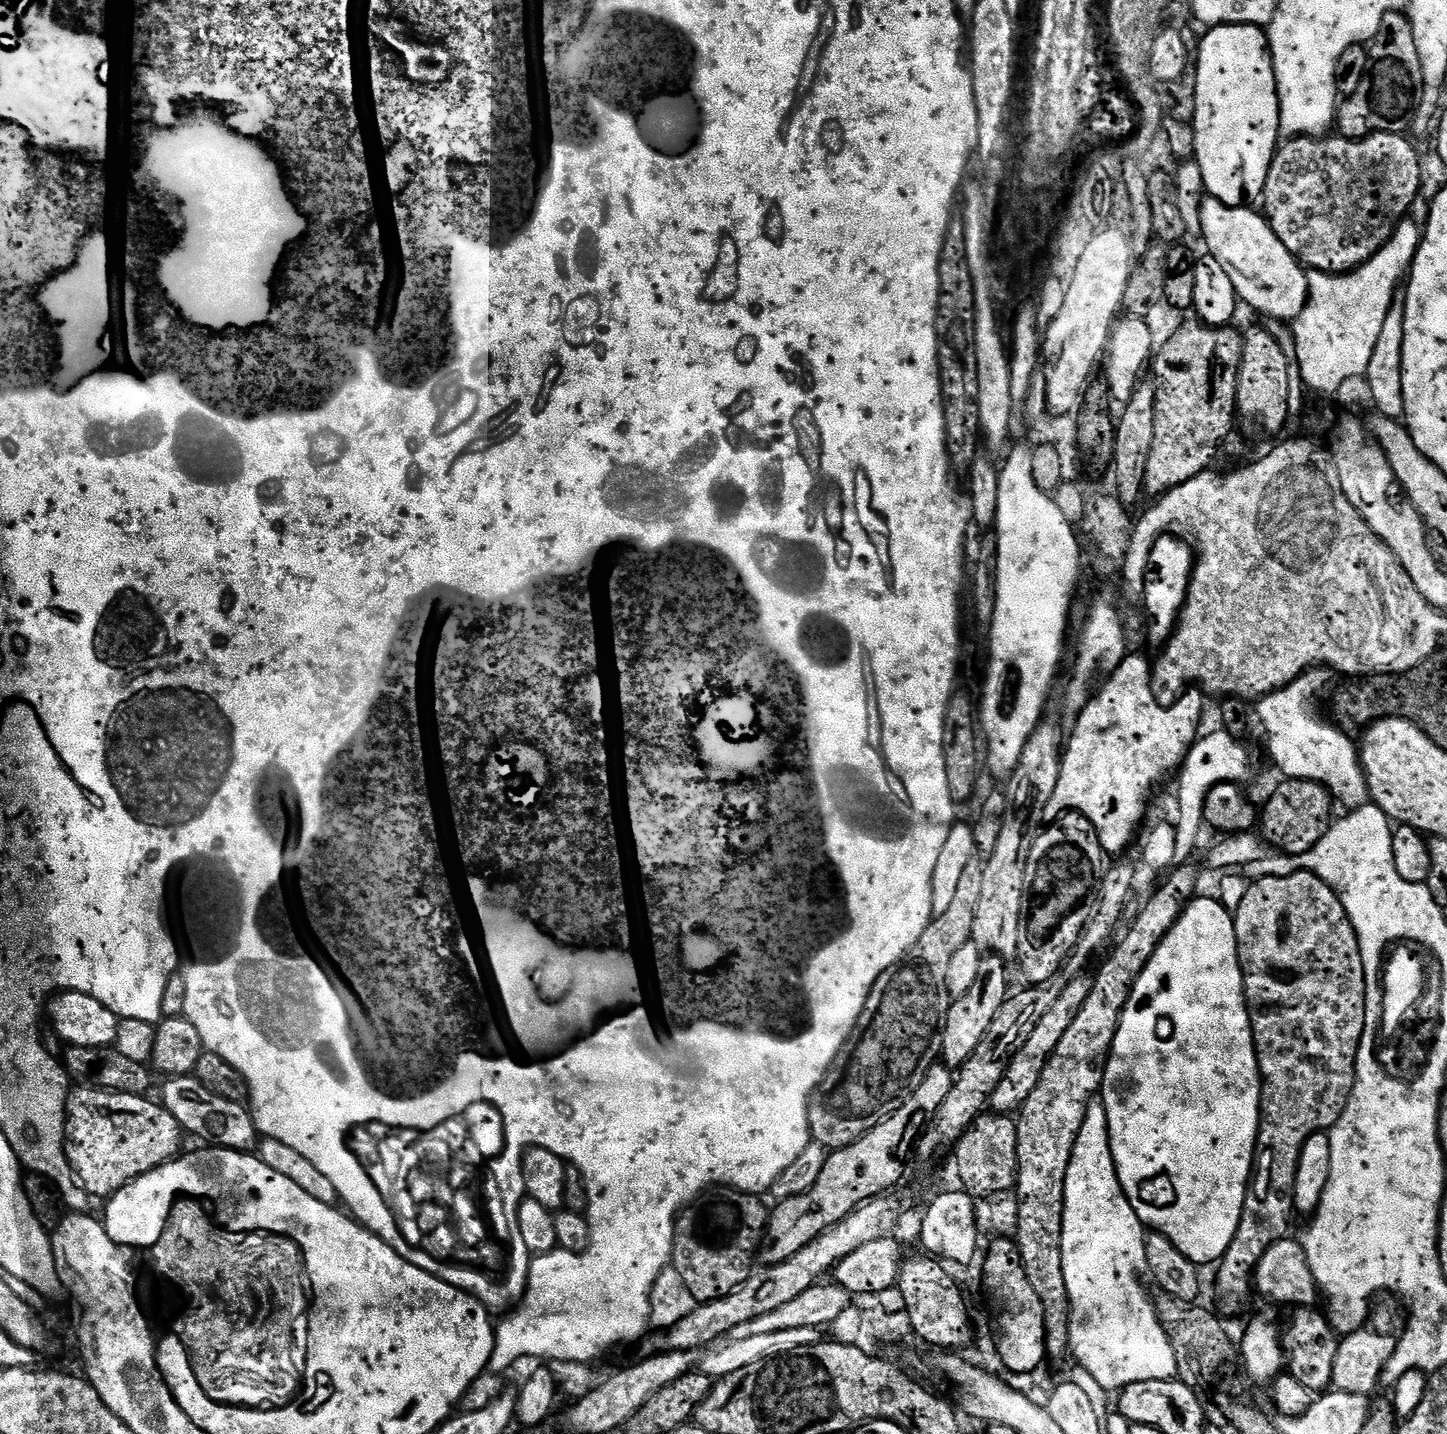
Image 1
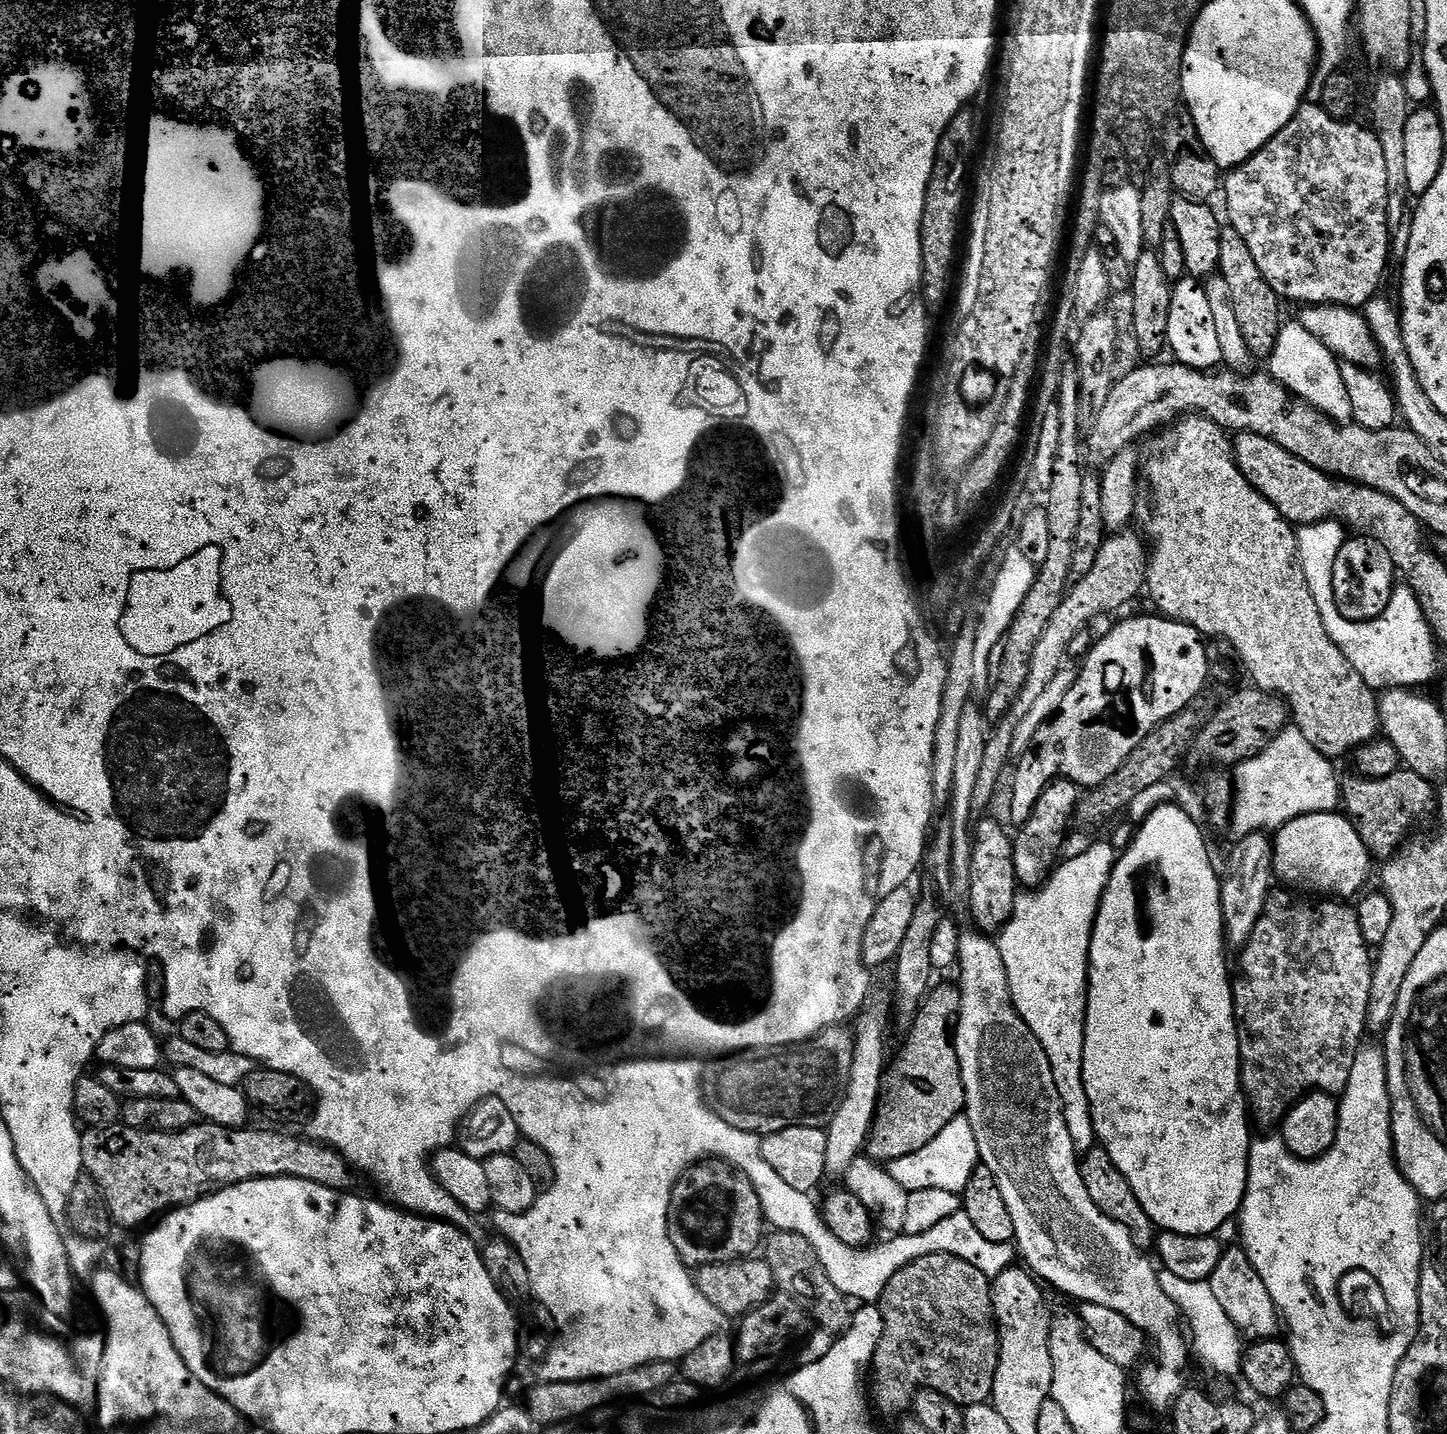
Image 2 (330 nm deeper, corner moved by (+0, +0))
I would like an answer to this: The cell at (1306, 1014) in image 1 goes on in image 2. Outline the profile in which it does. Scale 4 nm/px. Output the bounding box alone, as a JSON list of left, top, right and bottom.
[1232,890,1374,1130]

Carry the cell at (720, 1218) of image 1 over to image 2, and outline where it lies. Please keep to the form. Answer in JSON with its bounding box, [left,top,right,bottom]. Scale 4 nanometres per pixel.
[668,1158,766,1270]

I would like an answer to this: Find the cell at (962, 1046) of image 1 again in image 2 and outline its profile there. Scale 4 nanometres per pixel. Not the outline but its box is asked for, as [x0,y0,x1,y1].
[966,819,1018,934]

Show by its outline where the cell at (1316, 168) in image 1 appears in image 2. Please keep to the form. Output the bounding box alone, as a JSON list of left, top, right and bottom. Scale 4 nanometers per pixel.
[1222,102,1390,310]

